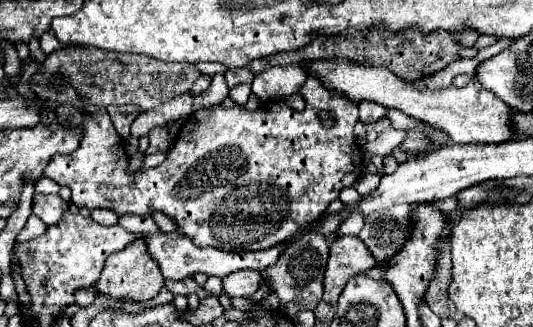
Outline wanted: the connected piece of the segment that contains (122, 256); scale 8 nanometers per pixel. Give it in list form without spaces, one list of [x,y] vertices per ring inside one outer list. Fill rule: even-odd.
[[[134,239],[132,243],[128,243],[128,247],[124,247],[124,251],[110,255],[96,283],[96,289],[100,293],[108,293],[112,297],[122,297],[122,299],[134,299],[134,301],[152,299],[158,295],[162,287],[164,287],[164,277],[160,275],[160,269],[156,267],[156,259],[148,255],[148,249],[144,247],[144,239]]]

